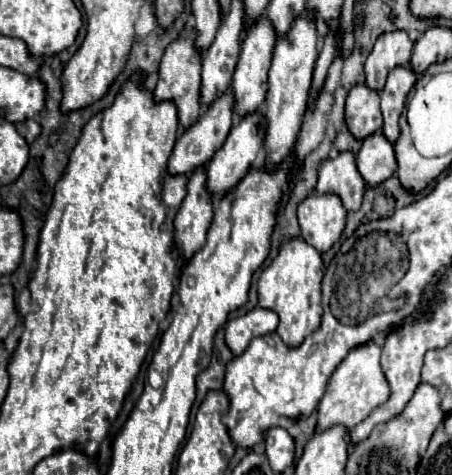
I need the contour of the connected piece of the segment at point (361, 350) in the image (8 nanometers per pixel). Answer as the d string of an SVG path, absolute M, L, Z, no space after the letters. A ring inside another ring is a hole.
M367 342L363 346L353 348L345 356L345 360L335 368L335 372L329 378L329 386L319 402L319 410L317 410L319 432L337 424L343 424L351 430L355 424L365 420L373 408L381 406L389 398L389 384L381 370L379 354L381 354L381 348L375 342Z

